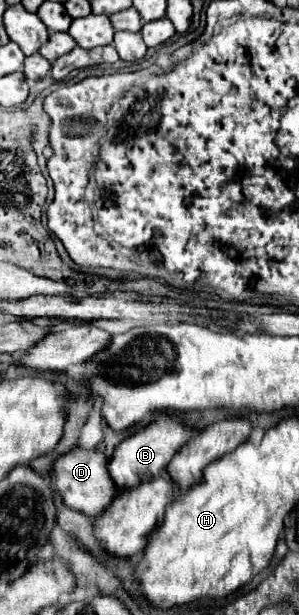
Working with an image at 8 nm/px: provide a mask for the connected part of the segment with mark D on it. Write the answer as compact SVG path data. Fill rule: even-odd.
M72 448L64 456L60 456L52 468L50 468L50 488L60 492L62 502L86 516L96 516L100 514L106 504L114 498L114 484L106 472L106 456L100 450L82 450L82 448Z

